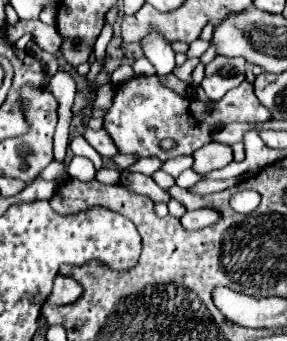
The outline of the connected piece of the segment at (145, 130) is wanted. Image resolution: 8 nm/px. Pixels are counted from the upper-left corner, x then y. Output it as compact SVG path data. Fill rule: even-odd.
M136 75L122 85L116 87L116 95L112 107L104 115L104 129L114 139L120 153L134 153L138 157L156 155L162 161L178 157L178 155L192 155L202 145L210 143L210 133L216 131L220 125L232 121L248 121L248 123L262 123L268 121L268 111L260 105L254 95L252 83L244 81L232 93L228 93L220 103L216 101L212 109L200 101L192 101L188 97L176 95L172 89L160 83L156 75ZM164 139L172 139L176 145L170 151L164 151L160 143Z

